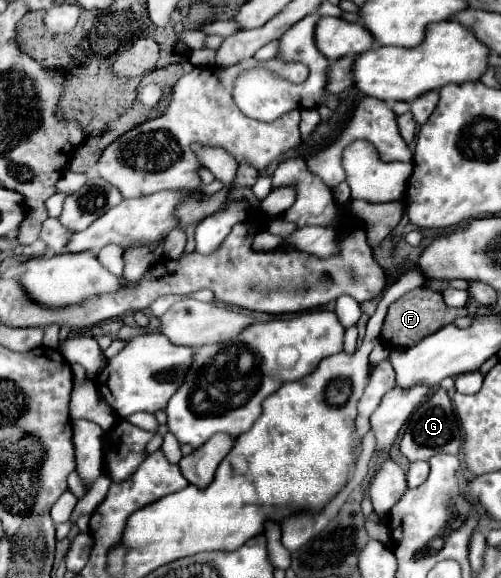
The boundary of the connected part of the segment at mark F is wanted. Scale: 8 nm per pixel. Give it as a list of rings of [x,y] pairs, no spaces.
[[[421,285],[421,287],[405,293],[395,303],[389,305],[389,311],[387,311],[387,317],[385,317],[383,329],[381,329],[381,339],[389,347],[411,347],[417,341],[421,341],[423,337],[427,337],[427,335],[435,333],[437,329],[441,329],[443,325],[449,325],[457,317],[465,317],[465,315],[467,315],[465,307],[461,307],[461,309],[447,307],[439,291],[433,291],[425,285]]]

